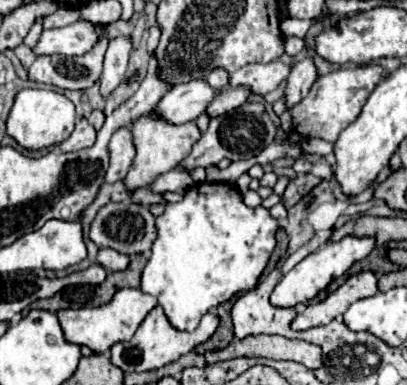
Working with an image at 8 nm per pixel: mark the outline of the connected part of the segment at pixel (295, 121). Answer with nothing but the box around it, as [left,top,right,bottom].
[292,65,382,143]

